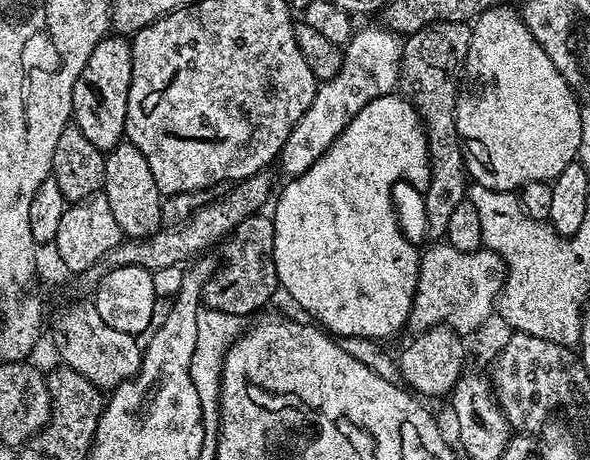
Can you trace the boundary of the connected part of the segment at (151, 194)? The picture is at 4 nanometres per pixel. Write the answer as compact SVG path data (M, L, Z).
M129 142L119 143L112 151L106 152L103 164L102 194L107 196L109 209L117 220L117 225L123 230L127 239L148 239L160 230L164 222L161 213L163 199L157 189L157 181L153 181L153 169L149 169L149 161L137 149L137 145Z

